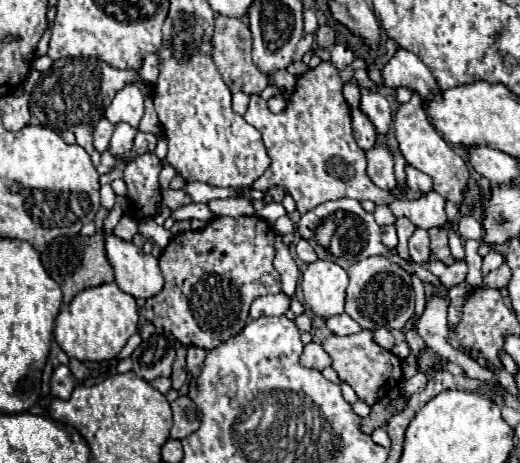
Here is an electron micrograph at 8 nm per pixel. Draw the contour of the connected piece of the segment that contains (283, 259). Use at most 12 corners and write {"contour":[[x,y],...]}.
{"contour":[[276,233],[274,267],[281,291],[292,297],[298,285],[298,267],[282,235]]}

